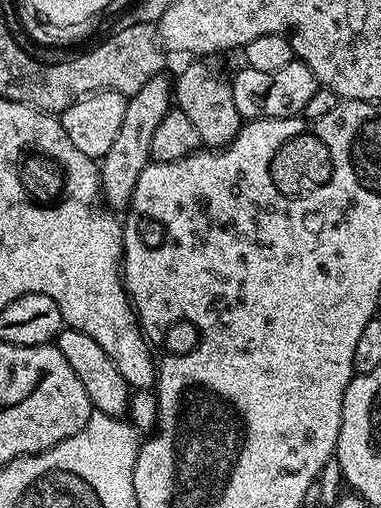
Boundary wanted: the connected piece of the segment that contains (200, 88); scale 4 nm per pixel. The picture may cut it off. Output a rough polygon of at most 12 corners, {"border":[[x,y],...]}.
{"border":[[193,60],[173,86],[202,147],[241,131],[233,84]]}

